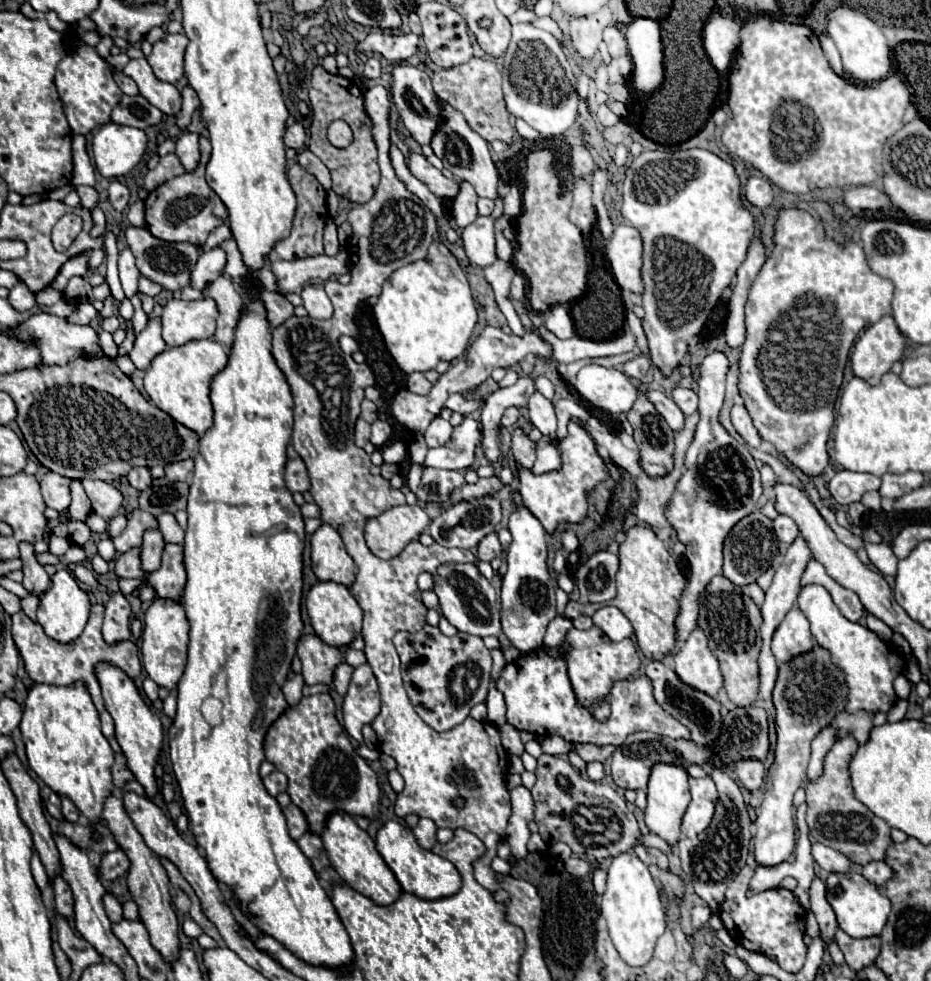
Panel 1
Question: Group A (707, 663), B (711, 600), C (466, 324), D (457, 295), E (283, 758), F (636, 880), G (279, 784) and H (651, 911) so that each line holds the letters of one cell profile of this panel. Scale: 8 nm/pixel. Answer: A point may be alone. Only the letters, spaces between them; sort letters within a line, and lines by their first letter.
A
B
C D
E
F H
G

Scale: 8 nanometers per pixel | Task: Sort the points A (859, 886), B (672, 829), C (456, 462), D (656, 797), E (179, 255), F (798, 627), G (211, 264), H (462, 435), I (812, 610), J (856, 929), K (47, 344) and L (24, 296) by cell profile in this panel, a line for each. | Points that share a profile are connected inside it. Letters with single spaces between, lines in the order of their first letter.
A J
B D
C H
E
F
G
I
K
L

